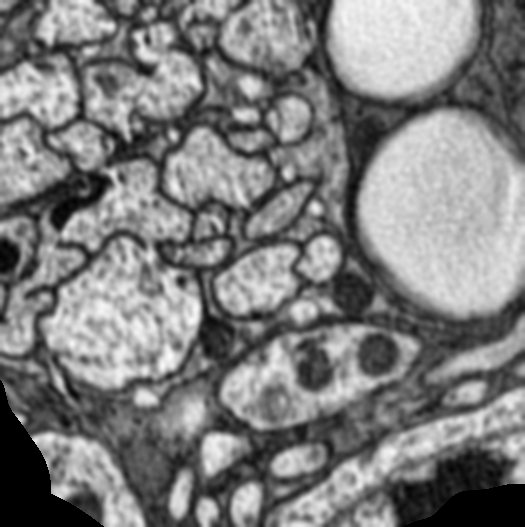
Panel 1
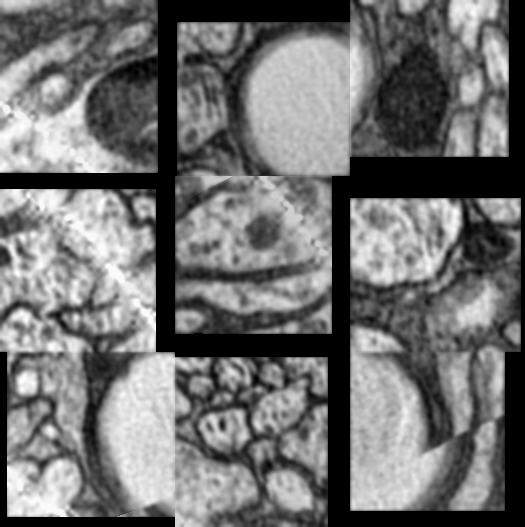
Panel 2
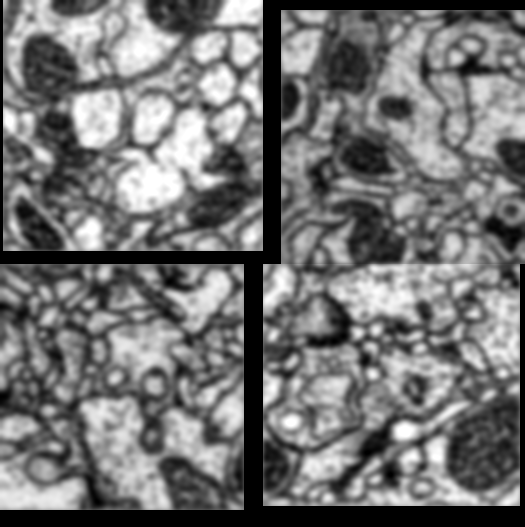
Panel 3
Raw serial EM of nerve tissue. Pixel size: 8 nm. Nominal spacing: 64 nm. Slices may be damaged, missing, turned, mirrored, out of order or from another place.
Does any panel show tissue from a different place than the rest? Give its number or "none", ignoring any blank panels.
3

